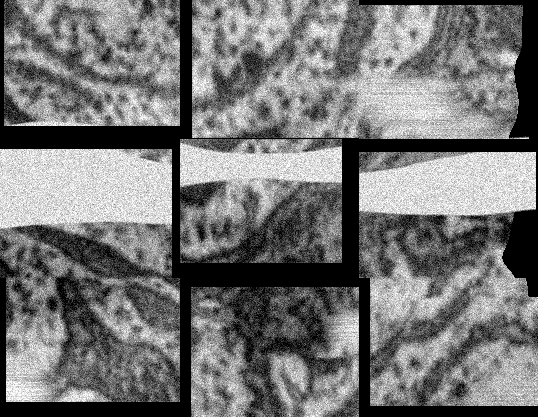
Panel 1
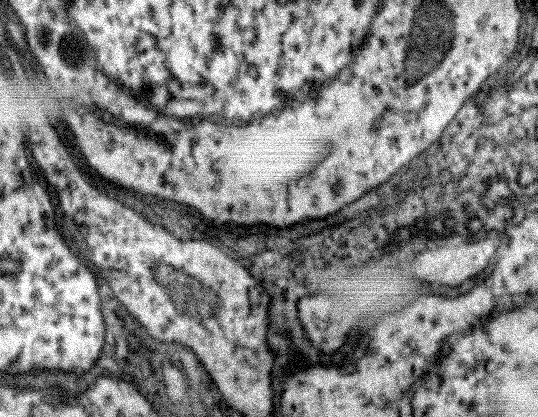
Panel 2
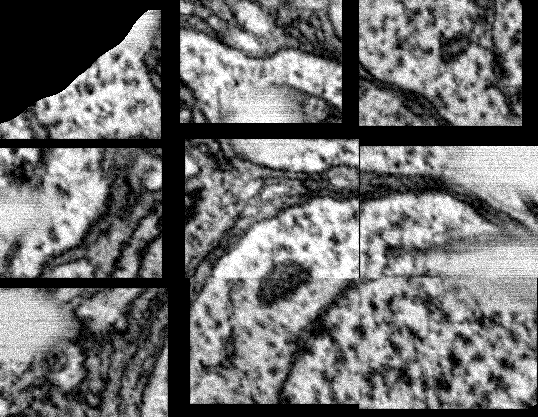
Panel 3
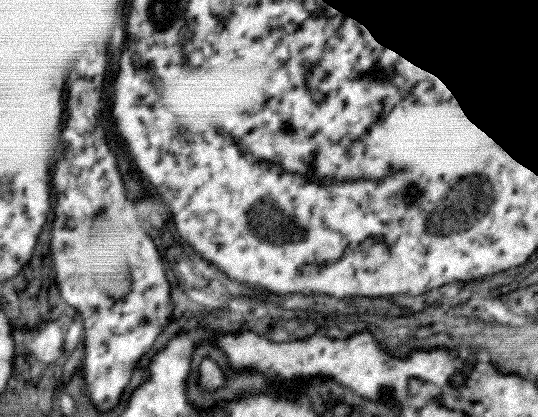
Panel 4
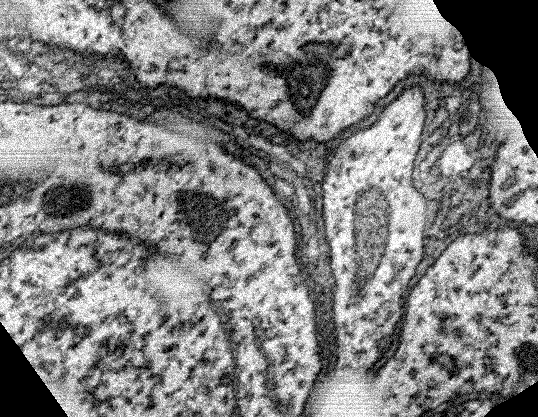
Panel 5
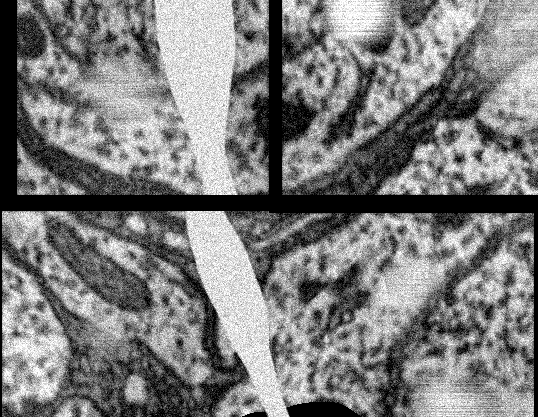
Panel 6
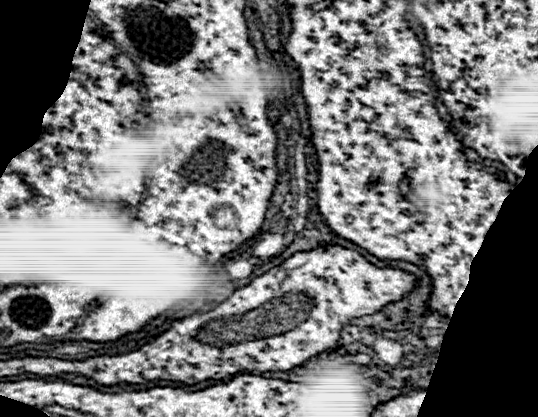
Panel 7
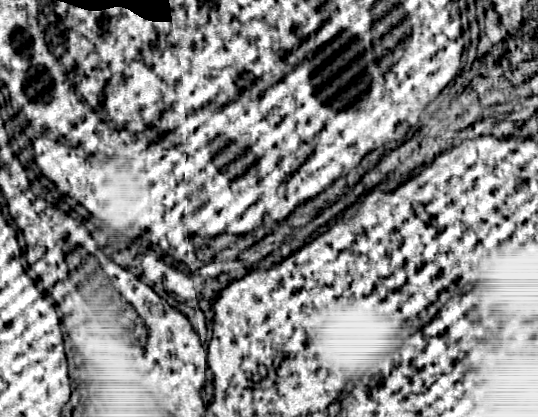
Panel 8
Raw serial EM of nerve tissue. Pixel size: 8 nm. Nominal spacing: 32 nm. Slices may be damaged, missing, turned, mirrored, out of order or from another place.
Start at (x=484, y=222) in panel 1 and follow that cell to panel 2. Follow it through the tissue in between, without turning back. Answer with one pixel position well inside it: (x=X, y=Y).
(x=528, y=175)

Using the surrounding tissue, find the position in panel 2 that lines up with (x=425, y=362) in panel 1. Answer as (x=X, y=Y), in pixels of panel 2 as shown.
(x=450, y=322)

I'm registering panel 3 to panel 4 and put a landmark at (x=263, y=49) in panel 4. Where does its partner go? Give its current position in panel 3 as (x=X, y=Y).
(x=440, y=344)

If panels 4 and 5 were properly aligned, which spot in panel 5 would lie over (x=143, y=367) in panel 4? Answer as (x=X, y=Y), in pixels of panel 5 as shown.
(x=368, y=112)

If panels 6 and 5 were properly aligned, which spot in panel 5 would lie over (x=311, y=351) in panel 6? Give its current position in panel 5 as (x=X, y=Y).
(x=375, y=53)

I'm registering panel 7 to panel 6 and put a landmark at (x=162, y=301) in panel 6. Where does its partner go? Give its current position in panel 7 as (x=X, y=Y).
(x=321, y=280)

